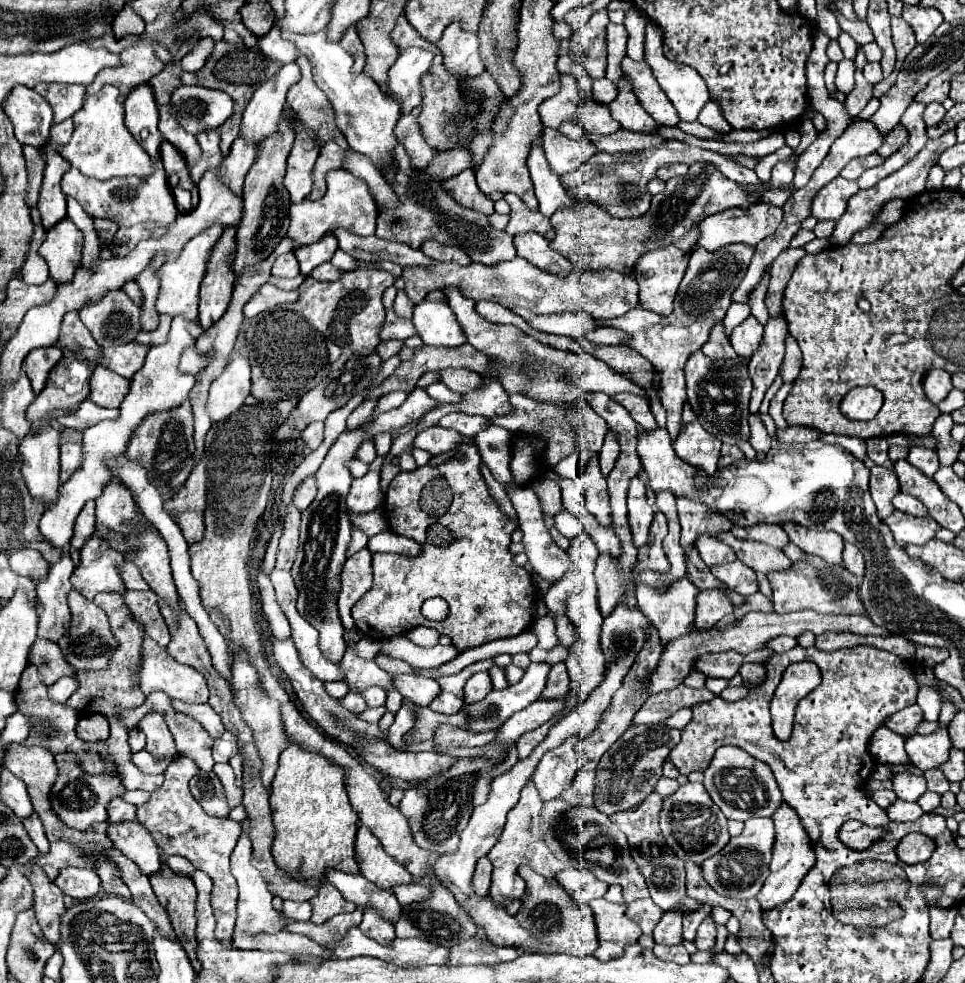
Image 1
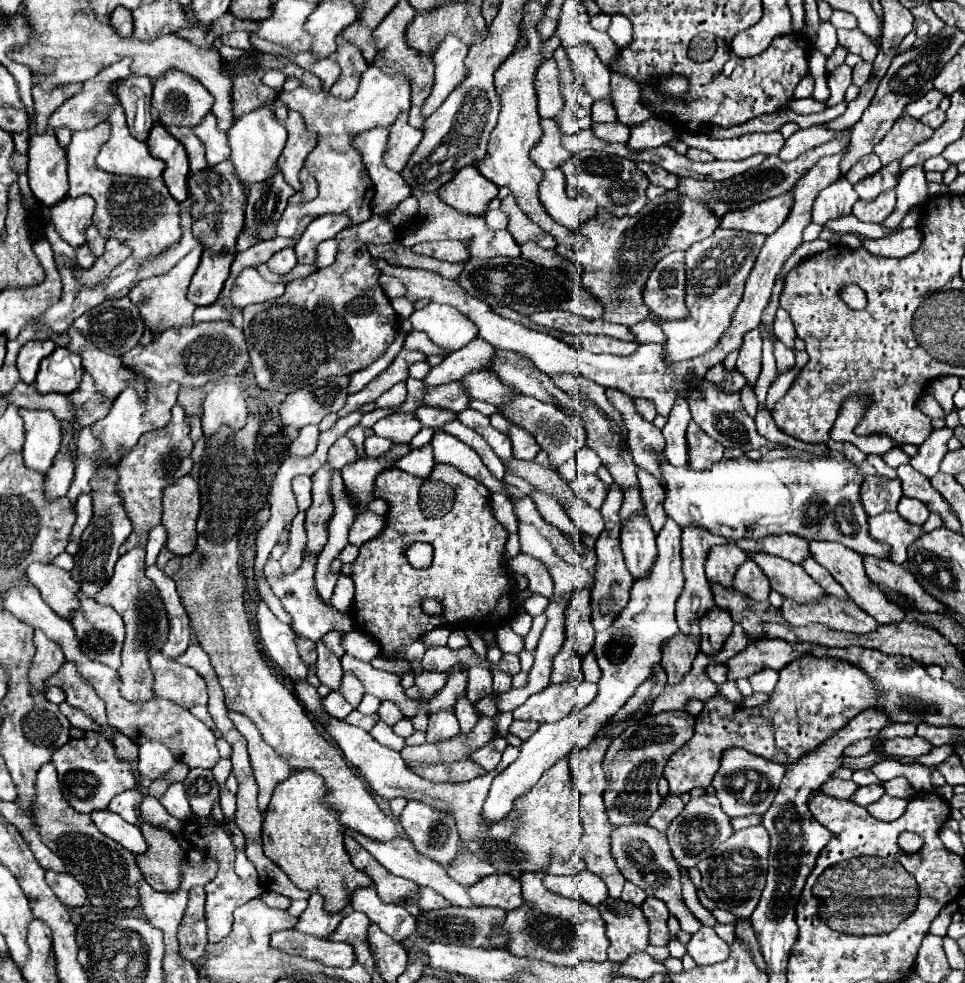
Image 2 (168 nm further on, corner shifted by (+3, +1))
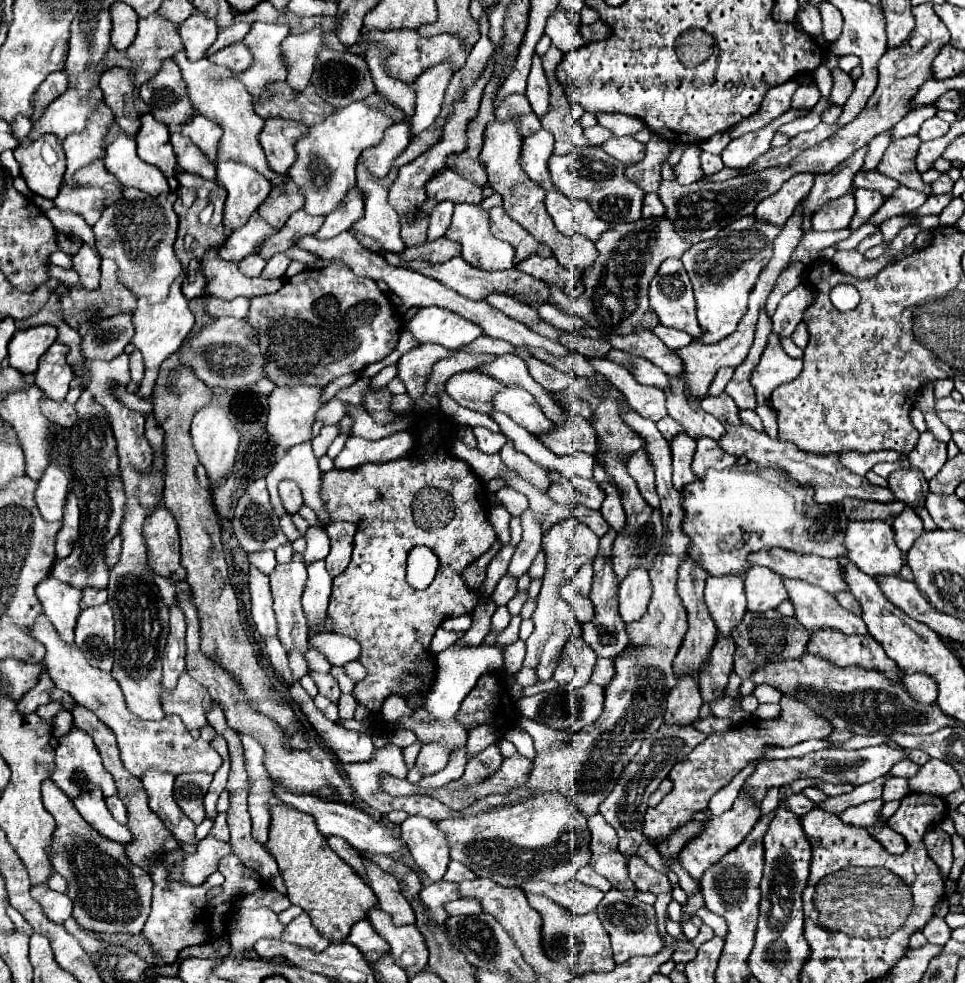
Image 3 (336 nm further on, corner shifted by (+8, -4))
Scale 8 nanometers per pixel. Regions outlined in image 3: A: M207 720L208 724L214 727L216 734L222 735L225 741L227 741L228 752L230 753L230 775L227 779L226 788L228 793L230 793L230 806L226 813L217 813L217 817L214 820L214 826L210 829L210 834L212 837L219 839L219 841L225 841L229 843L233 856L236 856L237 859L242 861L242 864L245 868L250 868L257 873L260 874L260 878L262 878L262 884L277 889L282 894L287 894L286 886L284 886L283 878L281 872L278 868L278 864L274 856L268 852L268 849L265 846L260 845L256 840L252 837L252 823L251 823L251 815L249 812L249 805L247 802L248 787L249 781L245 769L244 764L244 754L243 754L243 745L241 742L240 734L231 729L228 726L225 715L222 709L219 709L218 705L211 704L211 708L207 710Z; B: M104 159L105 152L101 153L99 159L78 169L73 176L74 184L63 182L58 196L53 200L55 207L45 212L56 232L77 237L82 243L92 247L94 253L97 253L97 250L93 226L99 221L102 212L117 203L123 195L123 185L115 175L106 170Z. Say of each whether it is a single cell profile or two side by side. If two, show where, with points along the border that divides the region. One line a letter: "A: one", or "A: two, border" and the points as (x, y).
A: two, border (225, 813), (230, 836), (229, 842)
B: two, border (55, 207), (77, 213), (92, 226)

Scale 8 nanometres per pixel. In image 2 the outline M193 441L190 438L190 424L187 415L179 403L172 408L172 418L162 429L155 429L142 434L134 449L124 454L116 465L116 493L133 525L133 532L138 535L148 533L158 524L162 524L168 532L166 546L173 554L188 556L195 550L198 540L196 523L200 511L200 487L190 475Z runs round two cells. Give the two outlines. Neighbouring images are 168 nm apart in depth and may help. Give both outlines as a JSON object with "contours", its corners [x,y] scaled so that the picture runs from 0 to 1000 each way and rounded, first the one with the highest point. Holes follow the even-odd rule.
{"contours":[[[[185,410],[178,415],[178,425],[168,436],[147,442],[139,457],[128,462],[120,473],[120,502],[143,544],[153,542],[167,532],[168,505],[172,494],[178,494],[194,482],[197,482],[200,449],[197,446],[197,431],[194,422]]],[[[199,483],[189,484],[169,498],[166,533],[174,541],[172,555],[179,564],[195,566],[202,560],[206,520],[207,495]]]]}

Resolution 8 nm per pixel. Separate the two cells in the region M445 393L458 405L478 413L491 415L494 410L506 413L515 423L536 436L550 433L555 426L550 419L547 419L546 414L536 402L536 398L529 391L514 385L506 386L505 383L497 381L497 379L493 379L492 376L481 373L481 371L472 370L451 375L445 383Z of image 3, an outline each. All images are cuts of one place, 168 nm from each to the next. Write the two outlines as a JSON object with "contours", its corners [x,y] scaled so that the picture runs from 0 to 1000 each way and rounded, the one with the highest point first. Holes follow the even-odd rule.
{"contours":[[[[498,377],[473,379],[461,390],[461,400],[475,412],[509,422],[512,419],[512,403],[524,395],[524,391]]],[[[526,392],[517,398],[512,403],[511,414],[513,418],[527,422],[534,430],[555,444],[566,443],[574,436],[575,431],[567,426],[555,405],[539,394]]]]}

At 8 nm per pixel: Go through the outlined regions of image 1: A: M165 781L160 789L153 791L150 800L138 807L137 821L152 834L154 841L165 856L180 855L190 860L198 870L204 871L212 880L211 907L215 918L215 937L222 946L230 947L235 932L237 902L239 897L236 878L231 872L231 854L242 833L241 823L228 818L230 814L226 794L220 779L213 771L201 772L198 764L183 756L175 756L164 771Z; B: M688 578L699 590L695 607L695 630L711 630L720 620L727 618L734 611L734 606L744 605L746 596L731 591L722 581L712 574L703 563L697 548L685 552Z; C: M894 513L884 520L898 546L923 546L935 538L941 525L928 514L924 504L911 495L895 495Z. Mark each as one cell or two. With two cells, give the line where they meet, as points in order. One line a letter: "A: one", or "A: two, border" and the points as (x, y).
A: two, border (200, 771), (188, 782), (191, 795), (212, 816), (227, 818)
B: two, border (701, 591), (714, 588), (720, 590), (733, 606)
C: two, border (895, 510), (902, 510), (914, 516), (929, 514)

